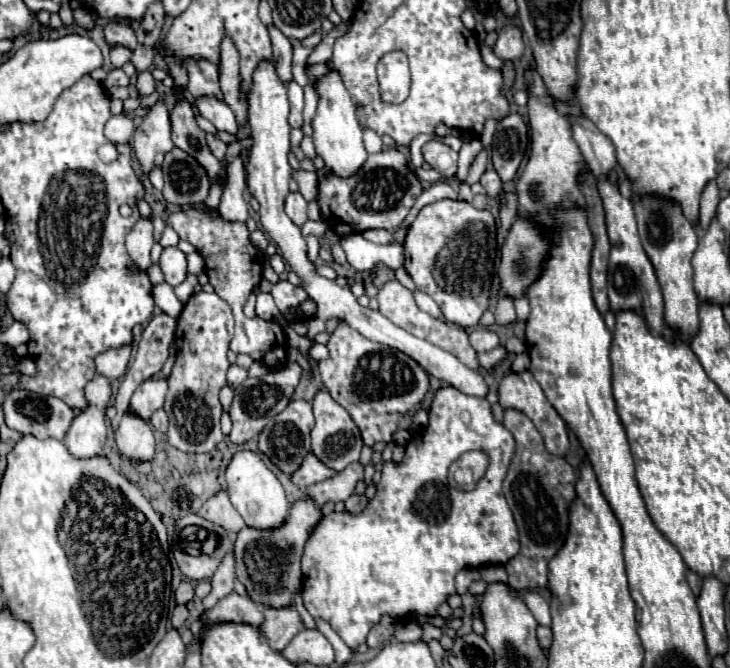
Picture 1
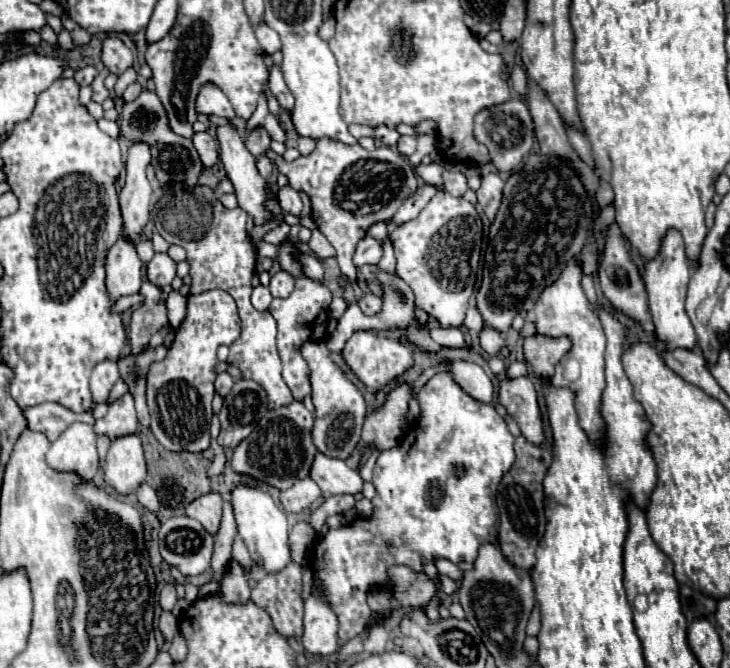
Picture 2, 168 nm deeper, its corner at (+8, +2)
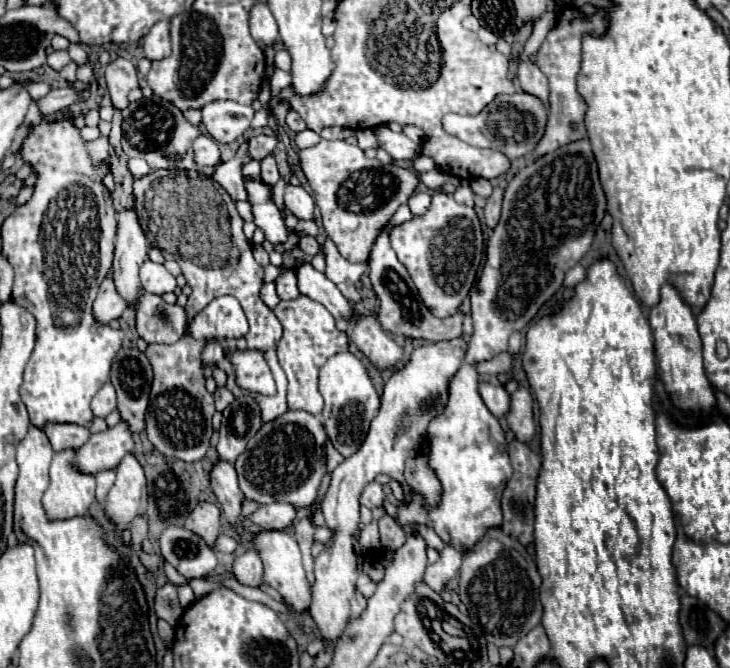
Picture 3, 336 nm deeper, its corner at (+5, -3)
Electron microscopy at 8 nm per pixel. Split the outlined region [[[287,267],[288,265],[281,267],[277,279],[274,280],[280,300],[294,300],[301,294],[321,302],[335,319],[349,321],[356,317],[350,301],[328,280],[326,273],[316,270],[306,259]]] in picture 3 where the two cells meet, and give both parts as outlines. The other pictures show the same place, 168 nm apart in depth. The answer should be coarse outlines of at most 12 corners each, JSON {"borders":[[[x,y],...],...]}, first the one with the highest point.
{"borders":[[[306,259],[292,266],[301,295],[321,302],[335,319],[356,317],[326,273]],[[293,266],[281,267],[276,284],[280,300],[300,295]]]}

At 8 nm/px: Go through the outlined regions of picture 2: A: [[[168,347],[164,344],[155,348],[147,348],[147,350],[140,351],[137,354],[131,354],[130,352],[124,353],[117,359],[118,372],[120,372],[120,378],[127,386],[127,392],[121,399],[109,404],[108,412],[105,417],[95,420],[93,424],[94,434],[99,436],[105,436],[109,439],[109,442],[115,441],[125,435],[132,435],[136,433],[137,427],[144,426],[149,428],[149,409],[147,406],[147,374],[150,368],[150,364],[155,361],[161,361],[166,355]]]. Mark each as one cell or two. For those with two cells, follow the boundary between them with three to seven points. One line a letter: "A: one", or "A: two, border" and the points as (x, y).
A: two, border (128, 391), (134, 401), (135, 415), (139, 425)

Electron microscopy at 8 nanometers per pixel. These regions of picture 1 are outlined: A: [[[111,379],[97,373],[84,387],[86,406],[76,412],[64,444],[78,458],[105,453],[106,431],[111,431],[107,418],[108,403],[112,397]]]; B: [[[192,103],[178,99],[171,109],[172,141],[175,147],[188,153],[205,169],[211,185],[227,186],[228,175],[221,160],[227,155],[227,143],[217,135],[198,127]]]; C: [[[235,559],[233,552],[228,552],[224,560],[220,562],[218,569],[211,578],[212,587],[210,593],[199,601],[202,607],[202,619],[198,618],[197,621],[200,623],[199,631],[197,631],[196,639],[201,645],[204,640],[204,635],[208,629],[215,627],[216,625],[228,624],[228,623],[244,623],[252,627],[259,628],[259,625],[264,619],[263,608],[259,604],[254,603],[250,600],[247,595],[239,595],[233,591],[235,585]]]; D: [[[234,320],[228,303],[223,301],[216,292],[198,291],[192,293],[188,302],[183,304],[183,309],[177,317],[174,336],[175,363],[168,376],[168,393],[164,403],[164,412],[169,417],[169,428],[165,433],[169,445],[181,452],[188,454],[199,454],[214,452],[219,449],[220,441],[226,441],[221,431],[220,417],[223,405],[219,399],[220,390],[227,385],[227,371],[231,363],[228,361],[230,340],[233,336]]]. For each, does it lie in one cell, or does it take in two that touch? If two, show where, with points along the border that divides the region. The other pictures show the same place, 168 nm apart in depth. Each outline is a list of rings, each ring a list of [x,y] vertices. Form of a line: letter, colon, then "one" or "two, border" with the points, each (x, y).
A: one
B: two, border (206, 133), (204, 137), (208, 148), (221, 159)
C: two, border (233, 592), (224, 596), (212, 608), (202, 609)
D: one

